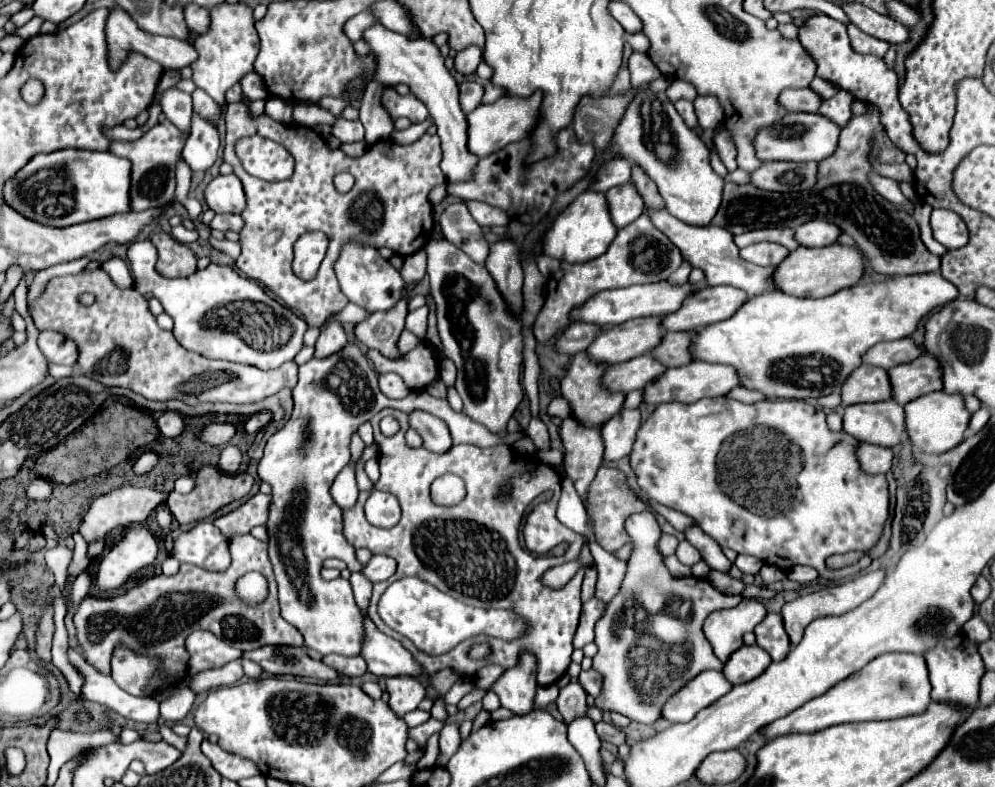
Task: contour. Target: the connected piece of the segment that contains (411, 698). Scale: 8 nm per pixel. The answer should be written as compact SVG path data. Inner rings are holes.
M389 677L387 691L389 691L389 707L399 719L403 719L405 713L415 711L425 697L425 687L421 685L419 679L413 677Z

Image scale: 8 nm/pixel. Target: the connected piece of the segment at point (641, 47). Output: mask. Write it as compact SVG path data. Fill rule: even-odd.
M645 33L627 35L627 43L633 47L633 51L641 51L641 53L645 53L645 51L647 51L647 45L649 45L649 41L647 41Z

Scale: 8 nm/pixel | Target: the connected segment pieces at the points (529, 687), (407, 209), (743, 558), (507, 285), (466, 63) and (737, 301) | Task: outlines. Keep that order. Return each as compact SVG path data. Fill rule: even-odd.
M523 653L519 657L519 665L507 669L501 679L493 685L493 691L501 699L501 707L509 709L515 715L527 715L535 709L535 657L531 653Z
M243 101L227 105L225 125L227 135L223 159L233 167L233 173L241 179L247 195L247 207L241 213L245 219L245 227L241 231L243 251L235 265L249 279L269 287L279 299L283 299L285 307L301 313L309 327L321 327L331 313L341 311L347 305L347 297L343 297L333 271L333 263L339 257L343 241L367 241L377 247L387 247L401 257L423 249L429 241L433 209L427 195L435 185L445 183L439 167L441 147L437 135L425 133L411 145L399 145L383 139L367 147L363 155L349 157L341 149L329 149L323 137L309 127L289 127L267 115L253 117ZM247 135L263 135L284 146L295 161L295 173L291 179L269 183L245 173L235 157L233 143ZM341 171L349 171L355 177L355 187L345 195L341 195L333 185L333 177ZM307 231L323 231L329 237L327 255L313 281L301 281L291 271L293 243Z
M737 555L735 565L741 569L741 573L745 573L745 575L755 575L755 573L759 573L759 569L761 569L765 563L759 561L757 557L751 557L751 555Z
M513 241L493 243L485 267L491 273L499 293L503 293L511 313L519 313L523 307L523 269L519 261L519 247Z
M477 45L459 51L459 53L455 55L455 69L457 69L459 73L463 73L463 75L475 73L475 71L477 71L477 65L481 63L481 55L483 55L483 51L481 51Z
M703 287L695 291L679 311L663 317L667 331L695 331L731 317L747 301L747 293L737 287Z

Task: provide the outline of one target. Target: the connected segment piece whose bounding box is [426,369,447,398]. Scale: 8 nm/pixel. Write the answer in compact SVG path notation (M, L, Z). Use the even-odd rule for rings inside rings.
M438 369L436 378L426 387L426 391L436 398L447 397L447 388L441 379L440 369Z

